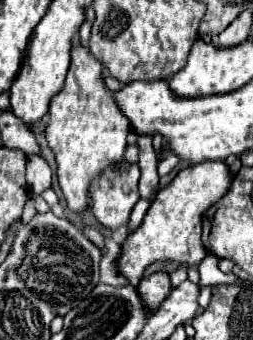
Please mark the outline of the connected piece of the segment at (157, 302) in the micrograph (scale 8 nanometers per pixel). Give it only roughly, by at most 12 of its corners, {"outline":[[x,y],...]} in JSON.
{"outline":[[167,273],[149,275],[137,285],[143,303],[155,311],[171,293]]}

